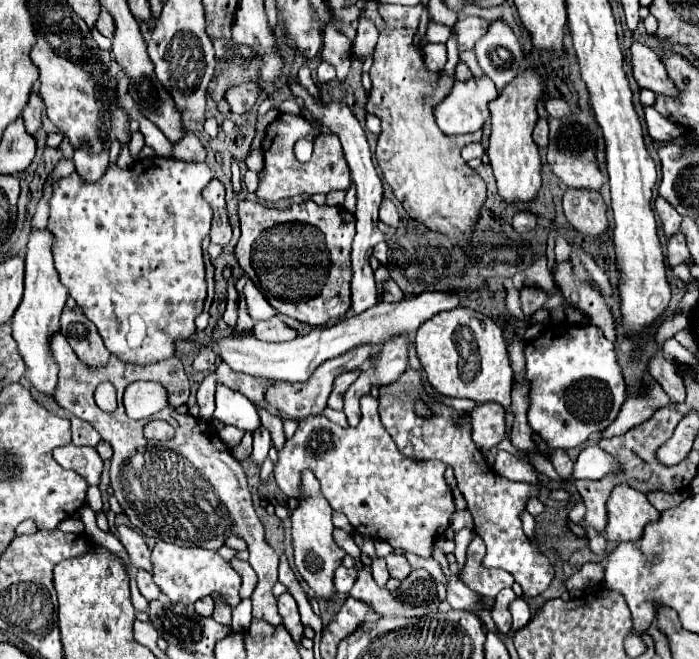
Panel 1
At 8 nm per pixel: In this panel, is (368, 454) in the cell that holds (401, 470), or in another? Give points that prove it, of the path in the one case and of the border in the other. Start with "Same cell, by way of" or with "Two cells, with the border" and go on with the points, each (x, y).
Same cell, by way of (383, 469)

